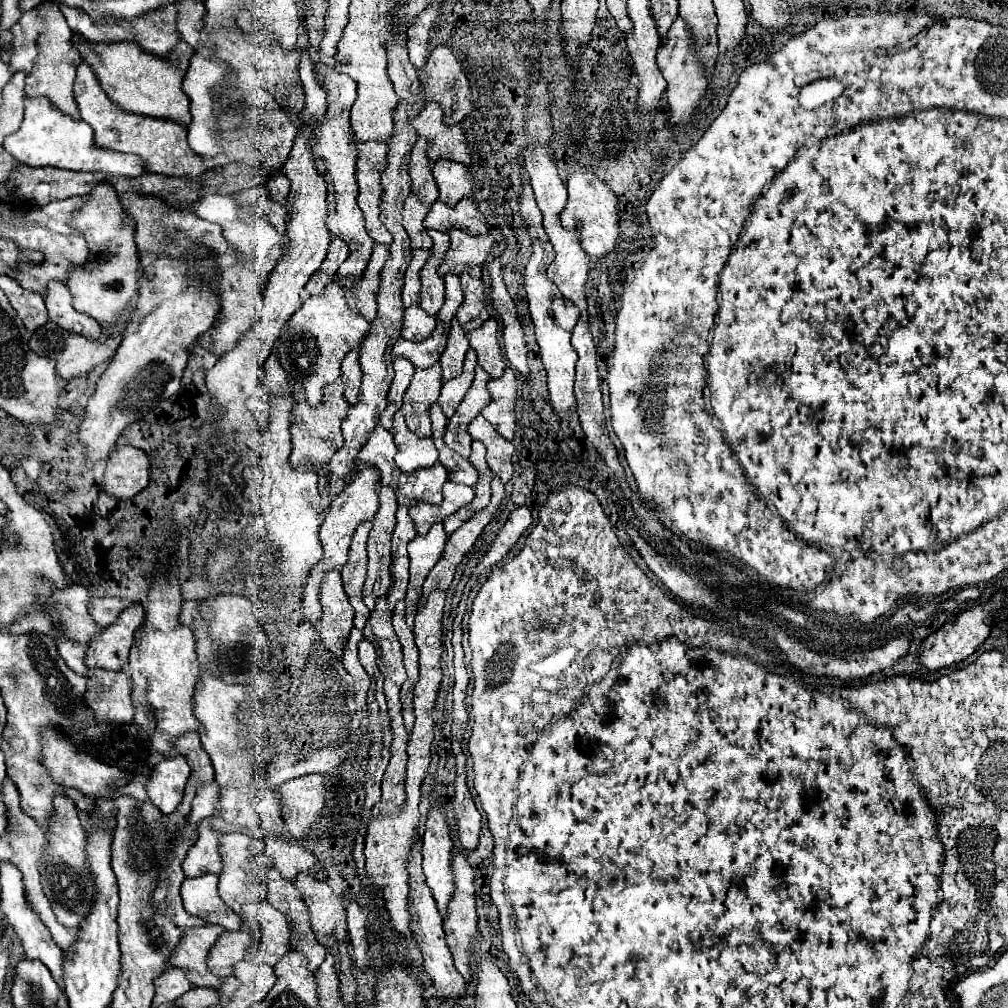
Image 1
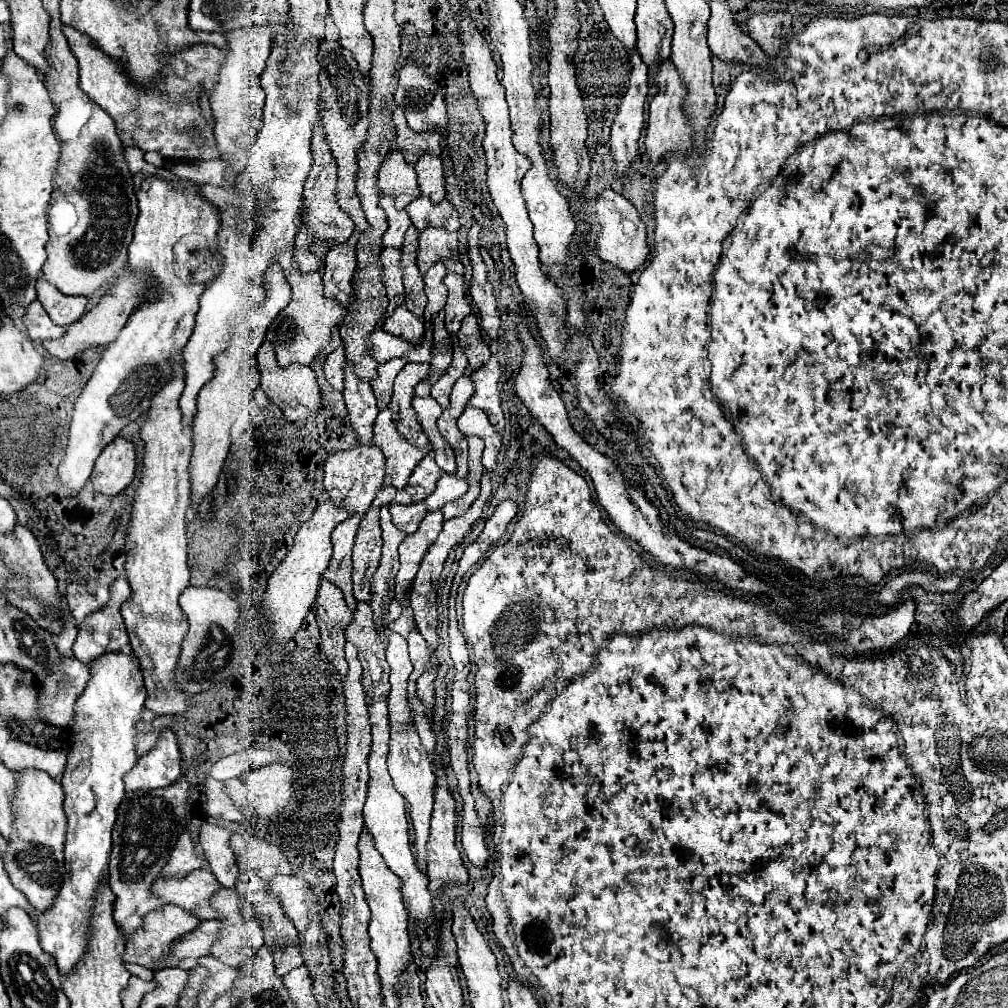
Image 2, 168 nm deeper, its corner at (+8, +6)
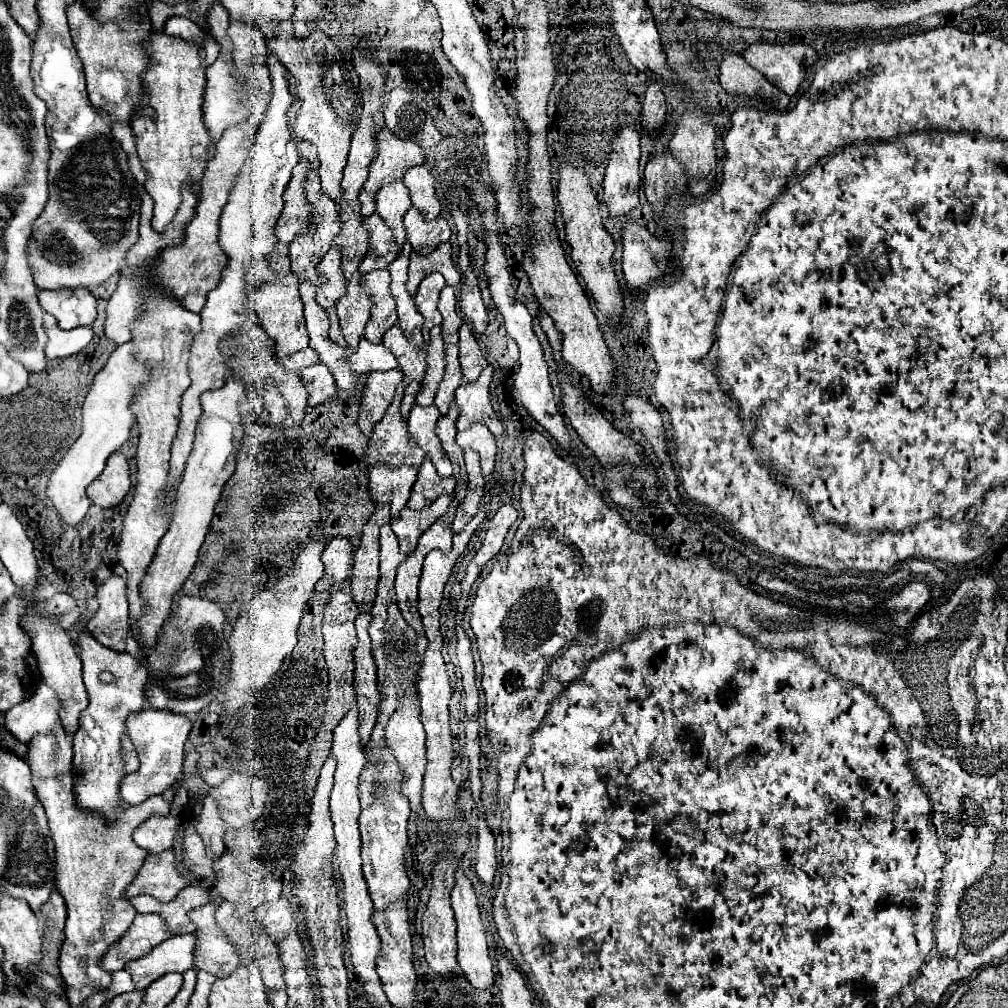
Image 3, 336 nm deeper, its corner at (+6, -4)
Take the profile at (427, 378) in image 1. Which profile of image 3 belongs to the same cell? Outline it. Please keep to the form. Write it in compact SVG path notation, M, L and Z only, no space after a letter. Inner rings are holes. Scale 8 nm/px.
M402 381L396 387L392 405L388 407L382 421L376 423L374 427L368 455L366 455L368 467L376 463L376 459L384 459L386 463L392 463L392 465L420 465L426 457L426 453L420 451L420 445L408 433L408 423L400 413L400 401L406 387L408 387L408 381Z

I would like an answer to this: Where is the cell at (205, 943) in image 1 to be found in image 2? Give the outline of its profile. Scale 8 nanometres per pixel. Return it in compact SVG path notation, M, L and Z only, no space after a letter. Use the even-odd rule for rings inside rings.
M176 905L154 909L154 913L146 915L142 929L134 931L134 937L130 937L126 943L122 957L128 963L160 969L160 957L166 955L170 943L196 929L198 923L198 917L182 911Z

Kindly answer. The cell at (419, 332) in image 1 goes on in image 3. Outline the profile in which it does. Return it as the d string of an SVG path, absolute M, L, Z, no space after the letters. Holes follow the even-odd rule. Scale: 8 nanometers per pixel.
M394 325L394 327L390 327L386 331L382 343L390 351L394 351L396 359L400 359L400 371L408 379L408 387L406 387L404 399L402 399L402 415L406 419L410 409L414 407L414 397L416 397L416 393L418 393L418 389L422 385L422 379L426 375L426 351L418 349L404 335L404 331L398 325Z

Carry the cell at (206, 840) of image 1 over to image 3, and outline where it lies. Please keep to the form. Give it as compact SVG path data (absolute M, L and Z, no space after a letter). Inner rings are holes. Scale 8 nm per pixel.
M172 849L154 855L152 859L146 859L142 869L138 871L136 879L130 883L128 891L124 891L126 899L132 899L136 895L152 895L160 901L174 899L180 889L188 885L186 877L176 865L176 853Z

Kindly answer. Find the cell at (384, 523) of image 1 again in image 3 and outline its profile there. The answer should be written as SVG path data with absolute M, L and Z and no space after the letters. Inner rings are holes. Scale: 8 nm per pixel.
M378 505L368 523L364 525L360 547L354 553L354 565L352 565L352 597L354 603L362 613L368 613L374 595L376 595L376 583L378 583L378 563L380 563L380 543L378 543L378 531L380 525L390 521L390 507Z

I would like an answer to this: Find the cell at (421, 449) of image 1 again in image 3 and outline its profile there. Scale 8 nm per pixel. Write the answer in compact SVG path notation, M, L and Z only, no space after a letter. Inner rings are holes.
M374 463L368 471L370 495L380 505L388 503L392 515L398 515L398 511L406 505L410 497L416 475L418 475L416 465L392 467L386 463Z

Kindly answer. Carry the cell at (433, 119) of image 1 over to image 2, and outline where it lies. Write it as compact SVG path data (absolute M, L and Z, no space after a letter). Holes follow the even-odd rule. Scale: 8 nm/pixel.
M402 107L394 109L392 123L396 127L396 137L392 141L390 153L400 151L404 155L406 163L410 163L410 165L414 165L424 153L440 155L440 133L438 131L426 131L426 133L412 131L406 123Z

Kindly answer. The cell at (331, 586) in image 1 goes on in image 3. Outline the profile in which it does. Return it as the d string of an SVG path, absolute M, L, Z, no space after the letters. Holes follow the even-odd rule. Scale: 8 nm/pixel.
M334 593L334 597L330 599L330 603L324 609L324 621L322 621L322 633L324 633L324 659L328 665L328 675L330 675L330 697L328 697L328 705L326 705L326 715L322 717L322 729L318 731L318 737L310 749L310 763L308 763L308 771L306 771L306 785L308 785L308 799L314 795L314 787L318 781L318 771L322 767L322 763L328 759L330 747L332 747L332 731L334 727L340 723L340 719L348 713L350 703L356 699L356 691L354 691L354 659L352 659L352 651L356 647L356 633L354 633L354 619L360 615L360 609L356 607L354 599L350 593Z

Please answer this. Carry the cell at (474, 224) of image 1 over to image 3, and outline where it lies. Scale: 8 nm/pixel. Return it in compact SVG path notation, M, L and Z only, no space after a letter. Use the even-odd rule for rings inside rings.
M410 207L408 213L404 215L404 227L408 233L410 245L420 253L434 251L440 243L450 241L450 235L452 235L450 225L442 215L436 217L434 221L426 221L416 207Z

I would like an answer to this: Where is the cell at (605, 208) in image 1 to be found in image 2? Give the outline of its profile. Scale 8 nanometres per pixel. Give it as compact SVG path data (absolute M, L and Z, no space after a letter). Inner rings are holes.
M606 189L598 199L596 199L596 217L578 221L578 227L590 229L590 227L600 227L600 231L594 235L594 243L596 243L596 251L598 257L602 261L608 261L616 267L620 267L626 273L632 273L634 269L638 269L640 265L644 265L650 247L646 243L646 225L642 223L636 207L624 199L622 195L614 193L612 189Z

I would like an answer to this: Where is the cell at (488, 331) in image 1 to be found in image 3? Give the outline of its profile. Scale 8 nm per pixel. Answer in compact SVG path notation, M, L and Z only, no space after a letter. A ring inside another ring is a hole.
M466 323L460 327L458 347L460 347L460 365L462 365L464 381L476 381L488 363L480 351L478 341L472 335L472 329Z

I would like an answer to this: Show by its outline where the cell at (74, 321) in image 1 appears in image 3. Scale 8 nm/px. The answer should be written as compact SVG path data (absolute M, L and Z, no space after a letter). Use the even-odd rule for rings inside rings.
M40 291L40 307L54 315L60 329L76 329L96 319L96 299L90 291Z

